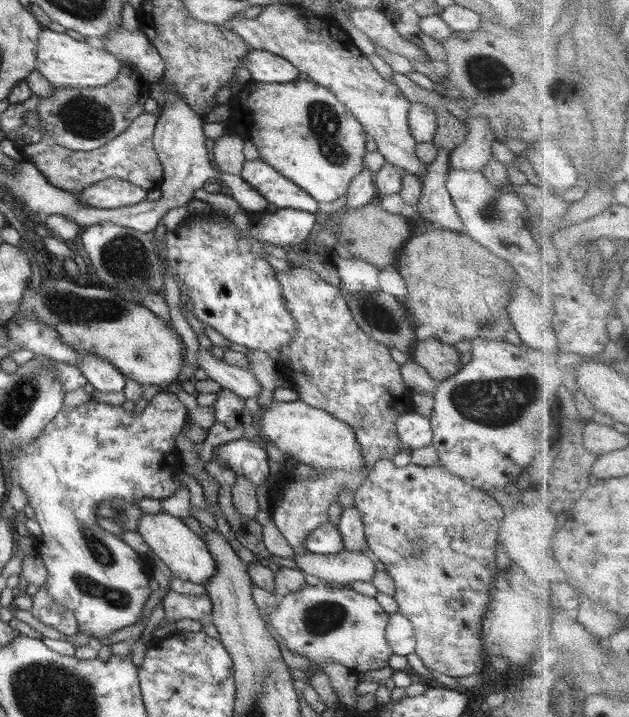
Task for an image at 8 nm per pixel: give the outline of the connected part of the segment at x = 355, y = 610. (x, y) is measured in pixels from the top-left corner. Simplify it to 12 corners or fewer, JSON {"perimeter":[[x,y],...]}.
{"perimeter":[[320,582],[266,610],[294,655],[388,667],[390,614]]}

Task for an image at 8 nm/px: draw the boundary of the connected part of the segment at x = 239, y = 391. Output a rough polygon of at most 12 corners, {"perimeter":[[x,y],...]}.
{"perimeter":[[202,346],[198,368],[245,400],[263,386],[252,370],[226,364]]}

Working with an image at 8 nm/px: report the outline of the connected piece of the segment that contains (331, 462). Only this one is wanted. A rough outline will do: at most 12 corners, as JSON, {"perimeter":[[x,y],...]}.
{"perimeter":[[305,402],[260,404],[295,464],[358,472],[354,429]]}

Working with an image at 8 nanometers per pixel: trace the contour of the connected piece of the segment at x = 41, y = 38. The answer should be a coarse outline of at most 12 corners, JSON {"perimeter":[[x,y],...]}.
{"perimeter":[[45,28],[36,71],[54,89],[106,86],[123,63]]}

